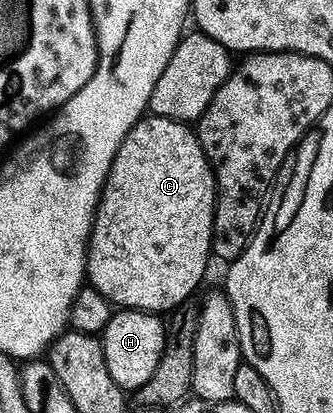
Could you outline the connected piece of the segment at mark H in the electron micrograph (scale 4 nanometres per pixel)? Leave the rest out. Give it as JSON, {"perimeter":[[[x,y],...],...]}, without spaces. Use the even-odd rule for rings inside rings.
{"perimeter":[[[124,308],[115,311],[114,316],[104,326],[100,334],[104,362],[112,381],[123,390],[135,390],[144,386],[160,362],[164,352],[167,325],[161,315],[153,312],[141,312],[135,308]]]}

